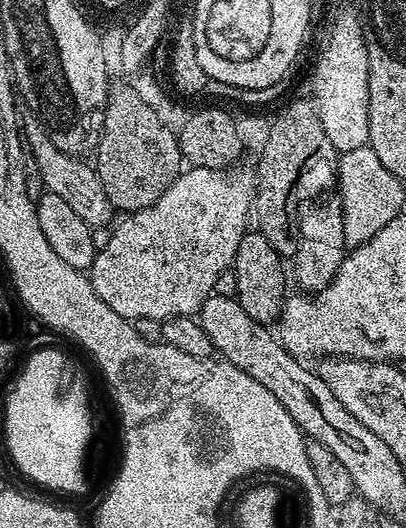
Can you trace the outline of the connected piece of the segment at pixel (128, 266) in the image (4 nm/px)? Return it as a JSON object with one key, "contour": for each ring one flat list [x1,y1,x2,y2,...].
{"contour":[[203,165,187,168,178,174,156,203,123,216,123,221,111,228,109,246,94,256,88,273,96,295,100,295,116,315,133,323,136,319,164,322,169,317,193,317,197,314,214,293,216,279,233,266,240,239,248,231,246,220,252,217,256,173,253,168,242,168,209,169]]}

